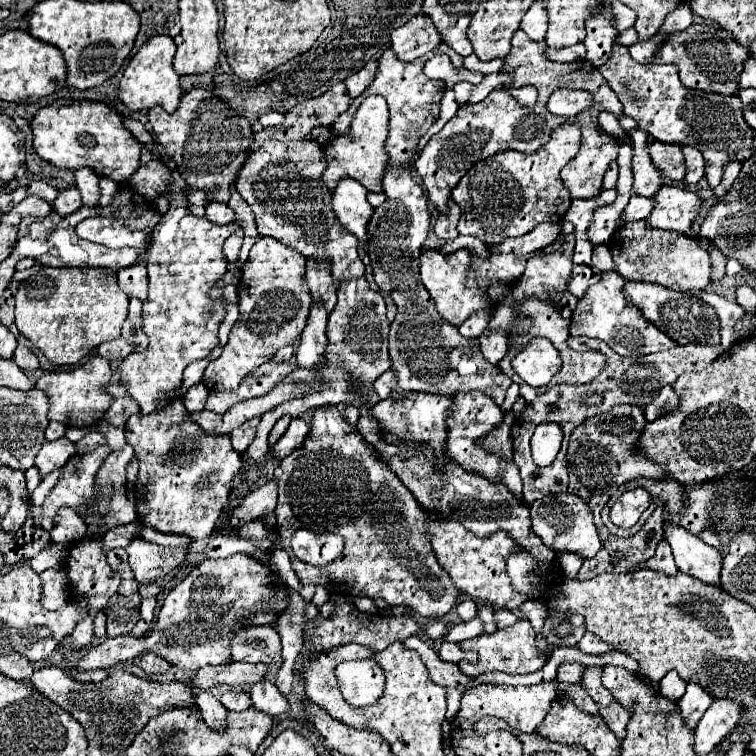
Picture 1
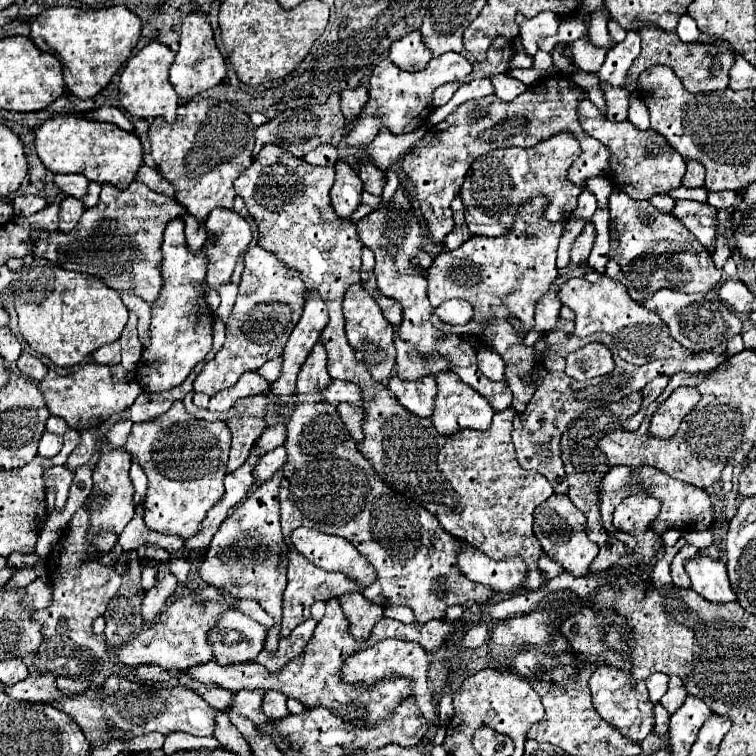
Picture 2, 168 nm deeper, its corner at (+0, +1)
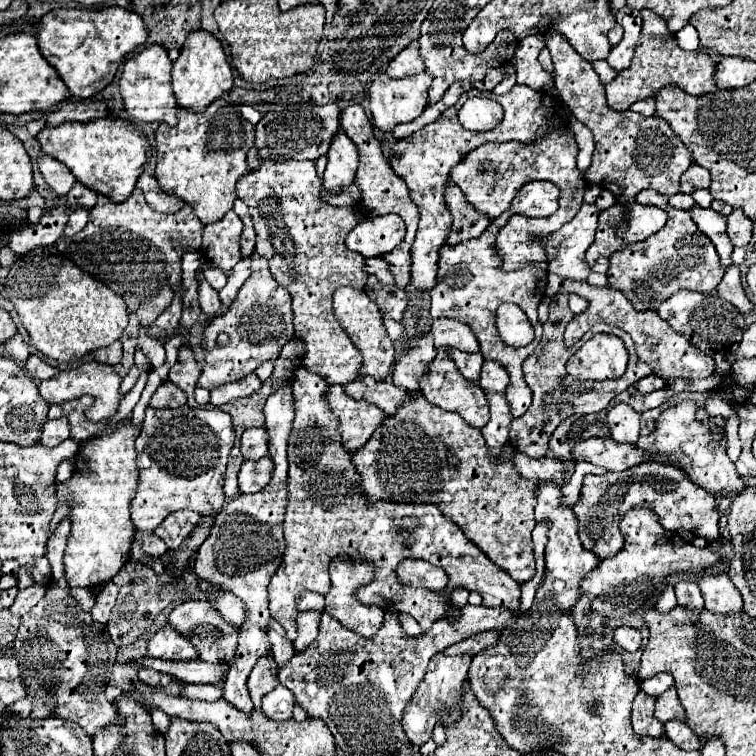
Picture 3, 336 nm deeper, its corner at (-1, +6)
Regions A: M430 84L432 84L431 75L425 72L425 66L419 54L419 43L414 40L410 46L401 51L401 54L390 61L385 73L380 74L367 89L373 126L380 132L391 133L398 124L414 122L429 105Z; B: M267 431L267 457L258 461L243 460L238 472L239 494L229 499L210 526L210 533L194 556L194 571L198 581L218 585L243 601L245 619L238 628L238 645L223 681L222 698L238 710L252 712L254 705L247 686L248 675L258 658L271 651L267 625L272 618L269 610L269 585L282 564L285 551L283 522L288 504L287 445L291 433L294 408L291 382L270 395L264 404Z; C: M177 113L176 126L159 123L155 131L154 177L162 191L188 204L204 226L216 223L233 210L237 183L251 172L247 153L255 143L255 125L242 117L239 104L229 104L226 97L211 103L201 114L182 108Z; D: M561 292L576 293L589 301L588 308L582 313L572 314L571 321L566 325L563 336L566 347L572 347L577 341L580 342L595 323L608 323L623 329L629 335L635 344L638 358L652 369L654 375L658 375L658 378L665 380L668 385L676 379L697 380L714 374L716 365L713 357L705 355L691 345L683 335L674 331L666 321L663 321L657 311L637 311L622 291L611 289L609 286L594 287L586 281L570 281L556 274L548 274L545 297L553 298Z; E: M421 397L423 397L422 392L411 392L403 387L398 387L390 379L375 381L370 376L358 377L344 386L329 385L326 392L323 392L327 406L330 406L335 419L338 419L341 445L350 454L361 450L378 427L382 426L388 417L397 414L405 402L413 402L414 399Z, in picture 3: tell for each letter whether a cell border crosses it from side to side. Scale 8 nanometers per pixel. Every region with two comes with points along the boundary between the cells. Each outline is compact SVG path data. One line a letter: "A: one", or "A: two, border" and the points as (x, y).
A: two, border (424, 72), (422, 71), (403, 78), (392, 78), (385, 74)
B: two, border (266, 457), (271, 462), (269, 481), (260, 490), (253, 493), (239, 494)
C: one
D: one
E: two, border (344, 386), (355, 398), (366, 398), (390, 415)

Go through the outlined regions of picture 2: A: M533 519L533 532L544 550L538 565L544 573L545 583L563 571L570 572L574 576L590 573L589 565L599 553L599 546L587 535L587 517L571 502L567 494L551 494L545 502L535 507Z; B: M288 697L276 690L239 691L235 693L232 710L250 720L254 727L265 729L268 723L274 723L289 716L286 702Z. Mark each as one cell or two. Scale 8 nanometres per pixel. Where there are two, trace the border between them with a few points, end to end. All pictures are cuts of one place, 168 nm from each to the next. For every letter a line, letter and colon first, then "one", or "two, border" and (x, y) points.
A: two, border (544, 554), (556, 561), (564, 570)
B: two, border (265, 691), (261, 700), (261, 708), (271, 722)

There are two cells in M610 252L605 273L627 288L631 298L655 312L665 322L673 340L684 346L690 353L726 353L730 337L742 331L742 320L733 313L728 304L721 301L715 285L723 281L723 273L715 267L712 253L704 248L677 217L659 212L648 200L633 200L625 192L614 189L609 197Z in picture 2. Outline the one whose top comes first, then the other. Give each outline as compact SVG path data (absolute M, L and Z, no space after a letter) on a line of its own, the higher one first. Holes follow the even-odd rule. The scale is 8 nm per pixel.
M614 189L609 197L610 252L605 273L627 288L631 298L642 303L661 288L670 288L682 293L707 294L723 281L723 273L715 267L712 253L704 248L677 217L659 212L648 200L633 200L625 192Z
M661 288L642 302L643 306L655 312L665 322L673 340L684 346L690 353L718 352L726 353L726 343L730 337L742 331L742 320L733 313L728 304L721 301L717 290L707 294L682 293L670 288Z

